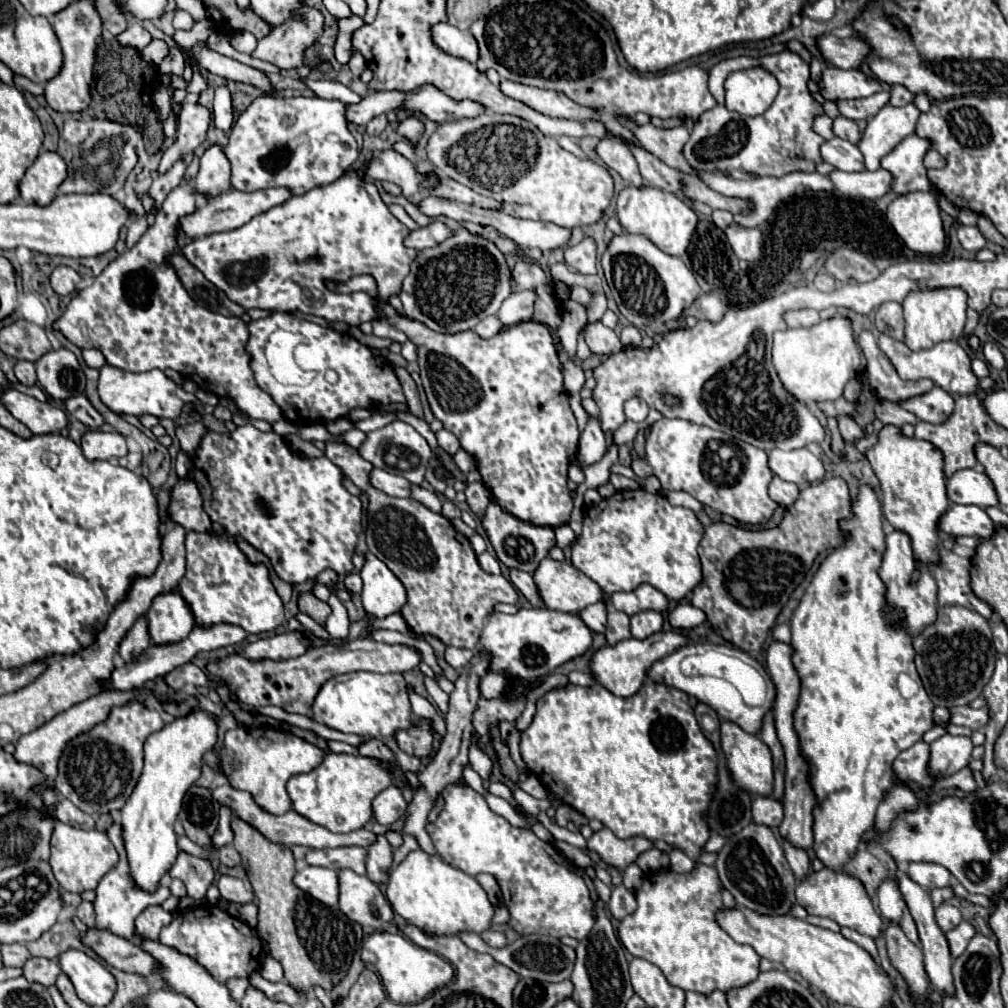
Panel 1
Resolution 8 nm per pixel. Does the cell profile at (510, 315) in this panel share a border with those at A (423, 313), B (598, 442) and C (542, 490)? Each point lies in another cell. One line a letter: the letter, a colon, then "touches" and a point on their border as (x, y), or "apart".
A: touches (503, 301)
B: apart
C: touches (517, 323)

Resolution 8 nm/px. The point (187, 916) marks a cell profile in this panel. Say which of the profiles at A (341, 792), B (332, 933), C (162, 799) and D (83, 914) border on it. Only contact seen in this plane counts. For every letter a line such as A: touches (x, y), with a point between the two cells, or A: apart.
A: apart
B: touches (258, 934)
C: apart
D: apart

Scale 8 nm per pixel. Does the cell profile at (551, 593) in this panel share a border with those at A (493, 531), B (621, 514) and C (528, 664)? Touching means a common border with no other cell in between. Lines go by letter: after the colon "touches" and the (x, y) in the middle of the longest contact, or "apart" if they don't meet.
A: touches (539, 565)
B: touches (590, 578)
C: touches (563, 611)

